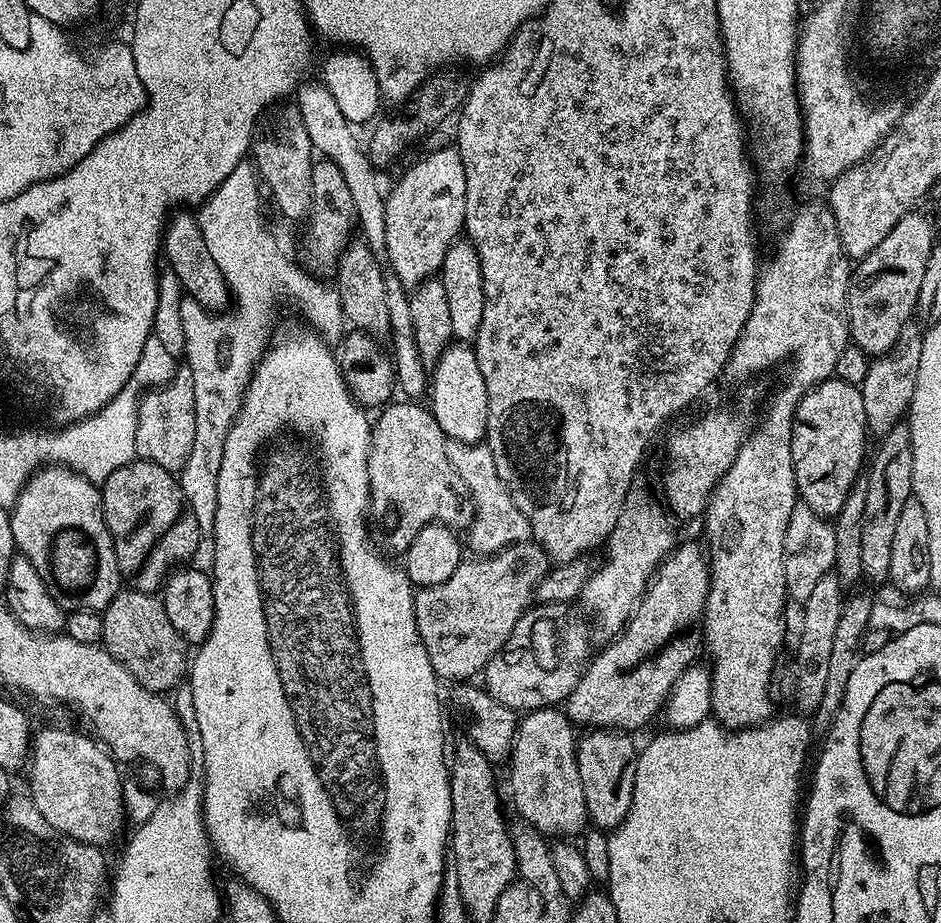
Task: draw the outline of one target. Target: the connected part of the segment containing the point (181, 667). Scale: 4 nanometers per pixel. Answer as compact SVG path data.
M121 590L104 609L102 619L103 648L126 670L130 670L130 674L134 674L136 681L146 686L146 690L168 694L183 676L185 679L190 668L190 652L178 630L170 626L170 618L166 618L164 601L159 595Z

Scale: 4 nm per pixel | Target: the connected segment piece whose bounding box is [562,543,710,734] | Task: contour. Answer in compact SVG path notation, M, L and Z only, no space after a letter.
M682 544L673 547L664 557L663 564L656 569L655 577L649 583L648 590L632 613L632 617L615 639L605 643L608 645L591 657L578 686L574 686L574 690L564 701L563 711L573 725L588 724L584 726L592 730L606 728L629 734L635 733L635 728L650 723L659 712L661 715L672 694L673 685L686 669L697 663L696 655L702 652L702 625L704 607L708 601L710 560L701 545L700 549L696 544Z

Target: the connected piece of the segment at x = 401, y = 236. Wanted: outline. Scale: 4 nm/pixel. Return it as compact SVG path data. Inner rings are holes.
M455 146L447 148L437 148L428 152L429 156L424 156L404 177L400 182L393 186L392 193L387 193L384 201L384 209L386 210L386 254L388 255L386 264L391 272L398 274L398 282L402 282L405 289L415 290L417 286L423 284L426 280L431 280L437 275L442 266L442 262L446 258L446 250L450 250L450 246L464 232L464 215L466 214L466 170L462 167L462 158L460 152Z

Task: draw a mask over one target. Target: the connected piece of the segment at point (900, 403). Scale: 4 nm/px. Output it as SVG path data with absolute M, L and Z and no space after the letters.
M909 326L902 330L898 342L886 350L886 354L875 357L869 363L866 378L859 384L862 406L866 410L866 422L873 437L885 436L908 415L914 398L914 386L918 386L918 362L922 359L924 332Z

